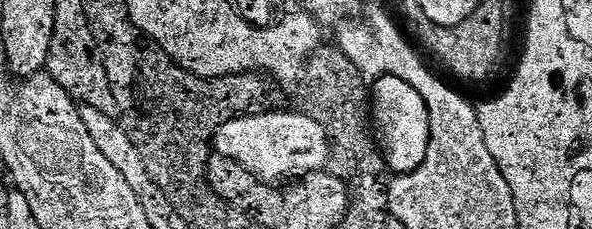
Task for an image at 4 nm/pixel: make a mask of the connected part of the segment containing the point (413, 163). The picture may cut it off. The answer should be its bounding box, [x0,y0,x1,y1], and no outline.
[368,75,430,176]

